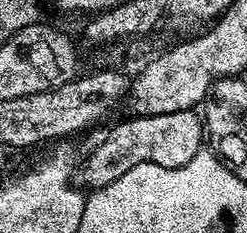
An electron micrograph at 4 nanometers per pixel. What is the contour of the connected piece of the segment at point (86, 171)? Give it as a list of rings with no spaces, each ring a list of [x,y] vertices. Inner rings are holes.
[[[178,110],[176,113],[129,116],[116,124],[95,147],[87,161],[81,164],[80,181],[89,190],[106,188],[136,165],[154,163],[178,168],[190,162],[203,150],[206,141],[205,122],[195,110]]]

